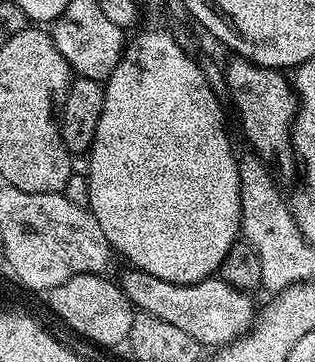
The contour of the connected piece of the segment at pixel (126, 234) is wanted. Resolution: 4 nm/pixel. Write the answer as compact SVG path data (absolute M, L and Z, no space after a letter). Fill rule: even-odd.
M143 30L135 39L126 43L123 59L117 64L110 78L106 79L103 91L103 107L101 120L97 124L95 143L91 145L89 159L91 170L87 174L89 200L87 206L91 214L101 224L101 232L109 240L112 251L124 254L130 265L137 270L144 270L161 280L169 280L177 284L193 284L212 277L220 269L232 245L240 237L241 196L238 184L237 154L231 151L231 142L227 139L227 130L223 127L223 110L219 107L220 95L212 90L206 82L198 61L190 58L179 47L179 42L167 30Z

